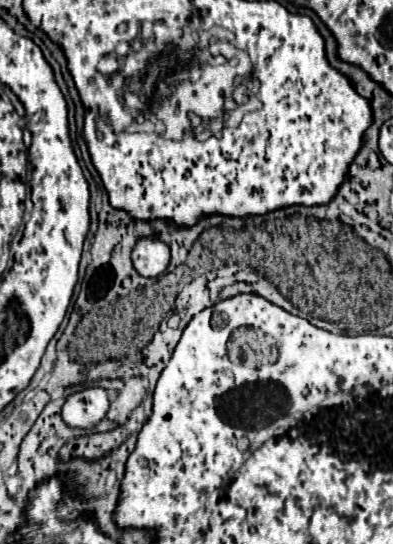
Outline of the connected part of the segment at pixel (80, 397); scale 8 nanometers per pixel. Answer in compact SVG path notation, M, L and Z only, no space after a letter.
M85 388L67 398L63 406L63 422L69 428L91 430L105 418L107 408L109 400L103 388Z

